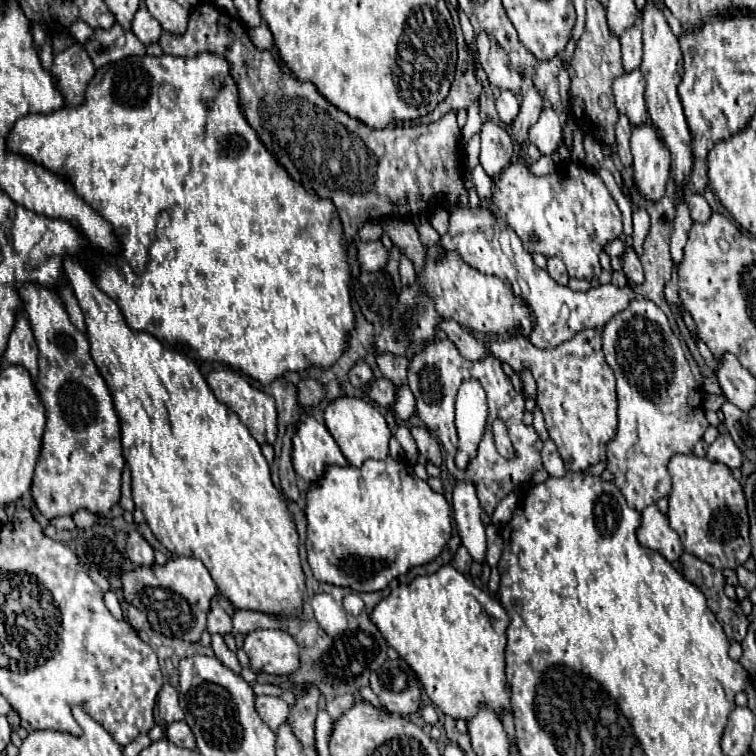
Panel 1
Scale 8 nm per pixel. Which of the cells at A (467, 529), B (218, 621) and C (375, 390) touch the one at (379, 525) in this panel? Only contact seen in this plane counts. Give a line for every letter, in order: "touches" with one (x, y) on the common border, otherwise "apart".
A: touches (451, 514)
B: apart
C: apart

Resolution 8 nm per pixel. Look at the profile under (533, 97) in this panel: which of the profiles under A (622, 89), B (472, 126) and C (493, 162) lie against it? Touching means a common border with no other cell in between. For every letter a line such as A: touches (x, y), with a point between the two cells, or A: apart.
A: apart
B: apart
C: touches (512, 137)

